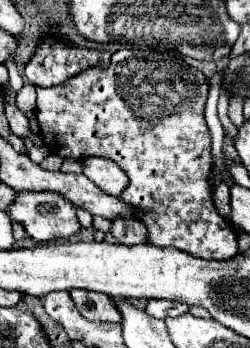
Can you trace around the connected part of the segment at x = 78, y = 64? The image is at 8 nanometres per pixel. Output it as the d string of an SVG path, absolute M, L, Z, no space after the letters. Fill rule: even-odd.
M48 37L40 43L36 55L26 65L26 79L36 87L52 87L86 69L106 69L108 65L110 51L84 51Z

